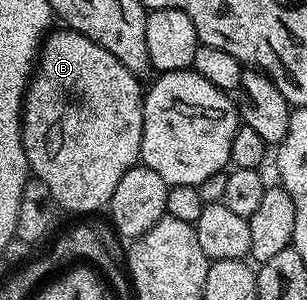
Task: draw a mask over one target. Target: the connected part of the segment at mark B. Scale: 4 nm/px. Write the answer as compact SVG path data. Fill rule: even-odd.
M61 30L62 32L51 31L49 35L41 41L40 51L36 56L36 63L32 68L32 75L26 86L26 94L22 97L22 145L26 161L30 167L33 179L44 182L48 190L52 190L52 198L58 203L59 209L70 212L94 212L97 208L105 209L112 198L112 190L116 190L120 178L128 174L128 170L139 163L142 155L142 101L144 99L144 88L139 77L134 76L123 66L104 46L97 44L95 40L89 40L84 34Z

